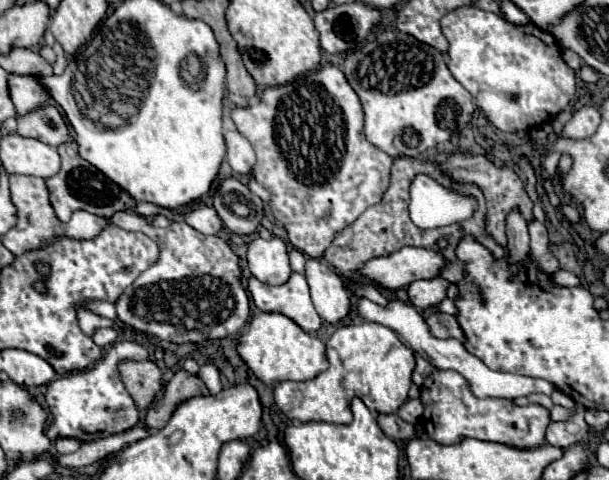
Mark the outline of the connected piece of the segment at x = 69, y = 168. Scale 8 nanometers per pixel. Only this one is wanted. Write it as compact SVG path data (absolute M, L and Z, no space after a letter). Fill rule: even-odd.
M63 143L57 147L59 155L61 155L61 171L47 179L47 187L51 191L51 205L55 209L55 215L59 217L59 221L69 221L73 211L87 211L93 213L97 217L109 219L113 217L117 211L131 211L137 203L135 199L131 199L123 189L119 189L119 185L115 185L111 179L107 179L99 169L95 169L89 161L85 161L79 151L77 151L77 143Z

